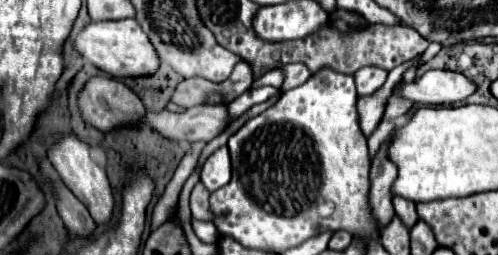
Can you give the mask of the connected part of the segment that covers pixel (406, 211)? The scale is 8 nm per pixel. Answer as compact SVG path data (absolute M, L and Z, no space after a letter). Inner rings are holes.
M394 196L392 204L394 204L396 216L398 216L400 220L404 220L404 226L412 228L412 226L418 222L418 214L416 214L416 208L414 208L416 204L414 204L414 202L404 200L404 198L400 198L400 196Z

